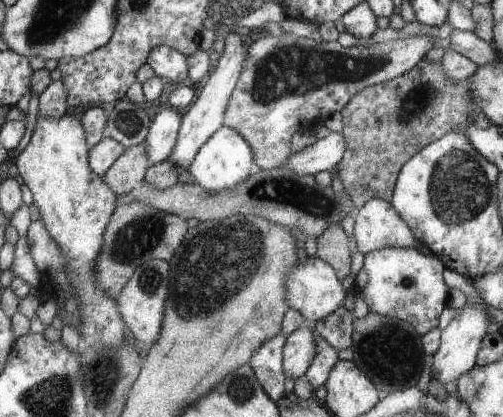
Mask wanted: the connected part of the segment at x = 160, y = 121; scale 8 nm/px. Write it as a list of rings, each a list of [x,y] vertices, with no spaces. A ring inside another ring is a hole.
[[[166,108],[155,114],[149,133],[142,144],[148,153],[148,166],[166,161],[176,144],[182,116],[177,108]]]

